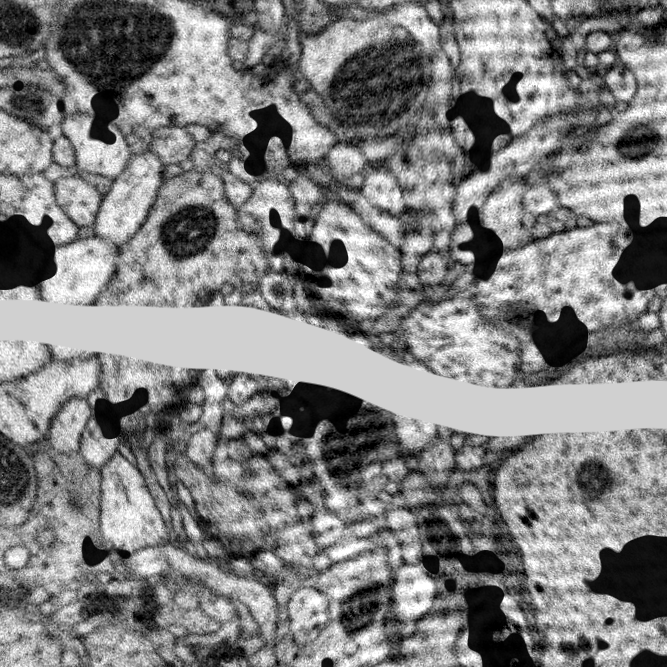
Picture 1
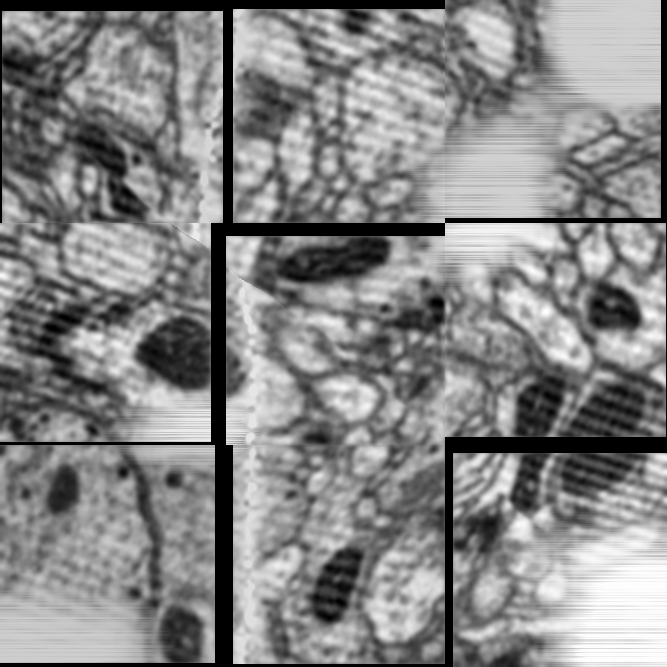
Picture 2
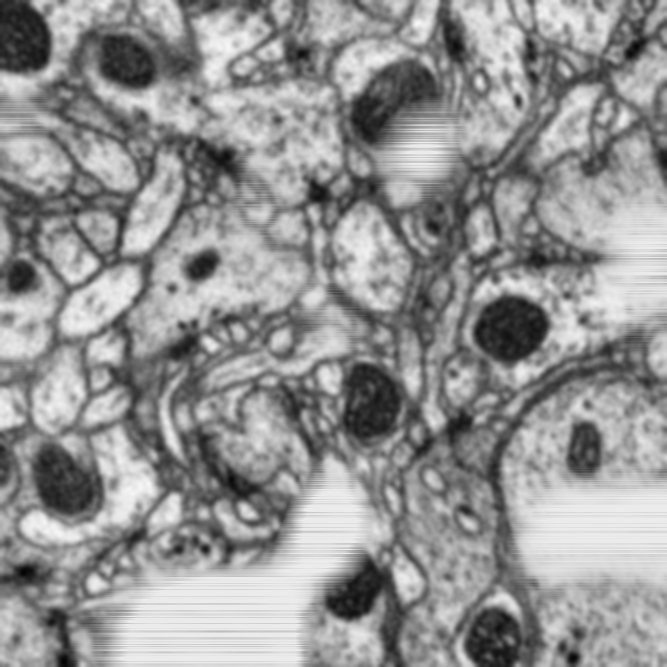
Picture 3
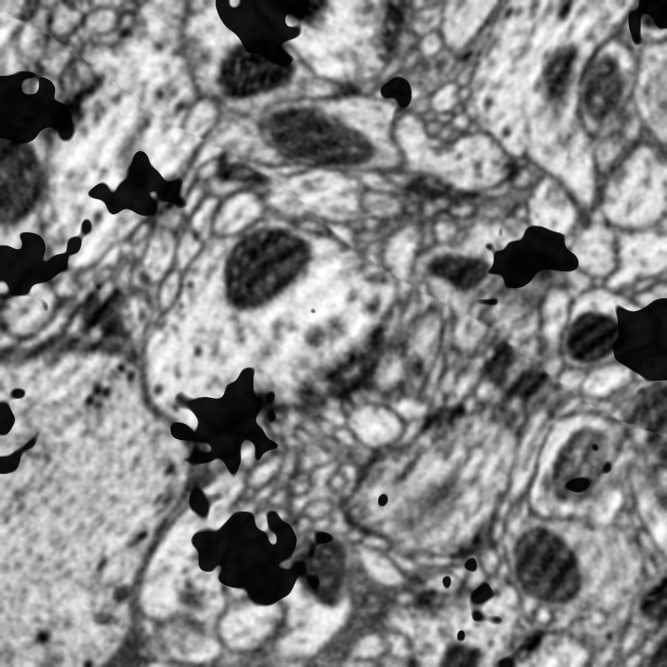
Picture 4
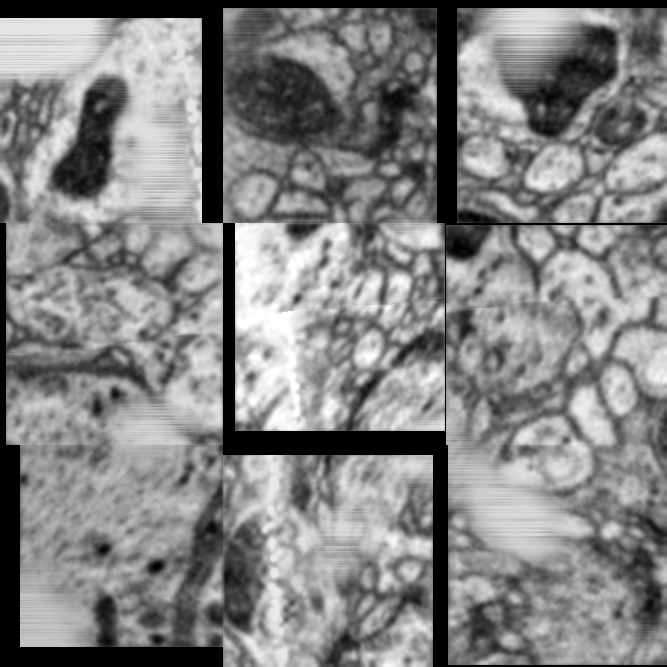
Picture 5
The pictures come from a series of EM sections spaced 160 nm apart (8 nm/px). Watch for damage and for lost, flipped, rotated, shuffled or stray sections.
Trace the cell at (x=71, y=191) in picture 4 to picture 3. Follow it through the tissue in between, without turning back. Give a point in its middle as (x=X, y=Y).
(x=480, y=27)

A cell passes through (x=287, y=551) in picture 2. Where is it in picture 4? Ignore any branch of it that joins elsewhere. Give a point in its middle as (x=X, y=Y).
(x=248, y=626)

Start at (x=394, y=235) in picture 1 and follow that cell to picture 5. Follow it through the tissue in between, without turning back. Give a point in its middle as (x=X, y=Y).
(x=295, y=203)

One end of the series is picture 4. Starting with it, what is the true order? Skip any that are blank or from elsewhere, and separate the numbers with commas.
4, 5, 1, 3, 2

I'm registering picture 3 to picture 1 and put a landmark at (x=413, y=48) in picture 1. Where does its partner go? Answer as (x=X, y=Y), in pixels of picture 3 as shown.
(x=419, y=69)

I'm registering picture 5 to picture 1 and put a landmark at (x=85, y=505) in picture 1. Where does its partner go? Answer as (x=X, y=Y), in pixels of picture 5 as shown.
(x=605, y=463)

